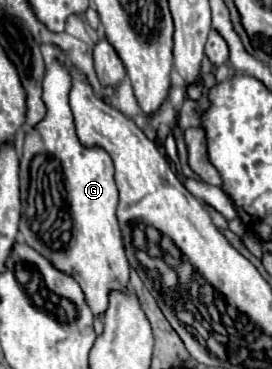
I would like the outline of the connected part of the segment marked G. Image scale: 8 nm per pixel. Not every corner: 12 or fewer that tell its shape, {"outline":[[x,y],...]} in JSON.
{"outline":[[64,64],[20,160],[20,234],[94,316],[130,286],[112,158]]}

